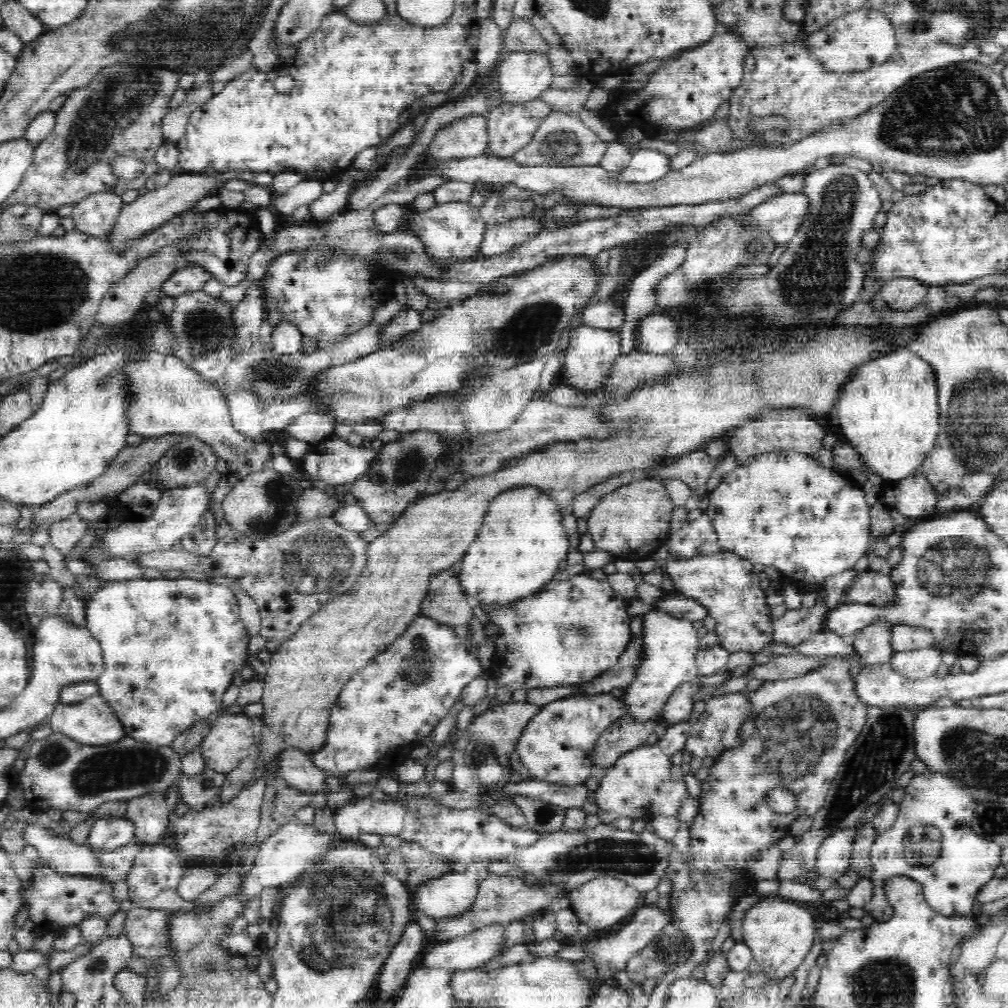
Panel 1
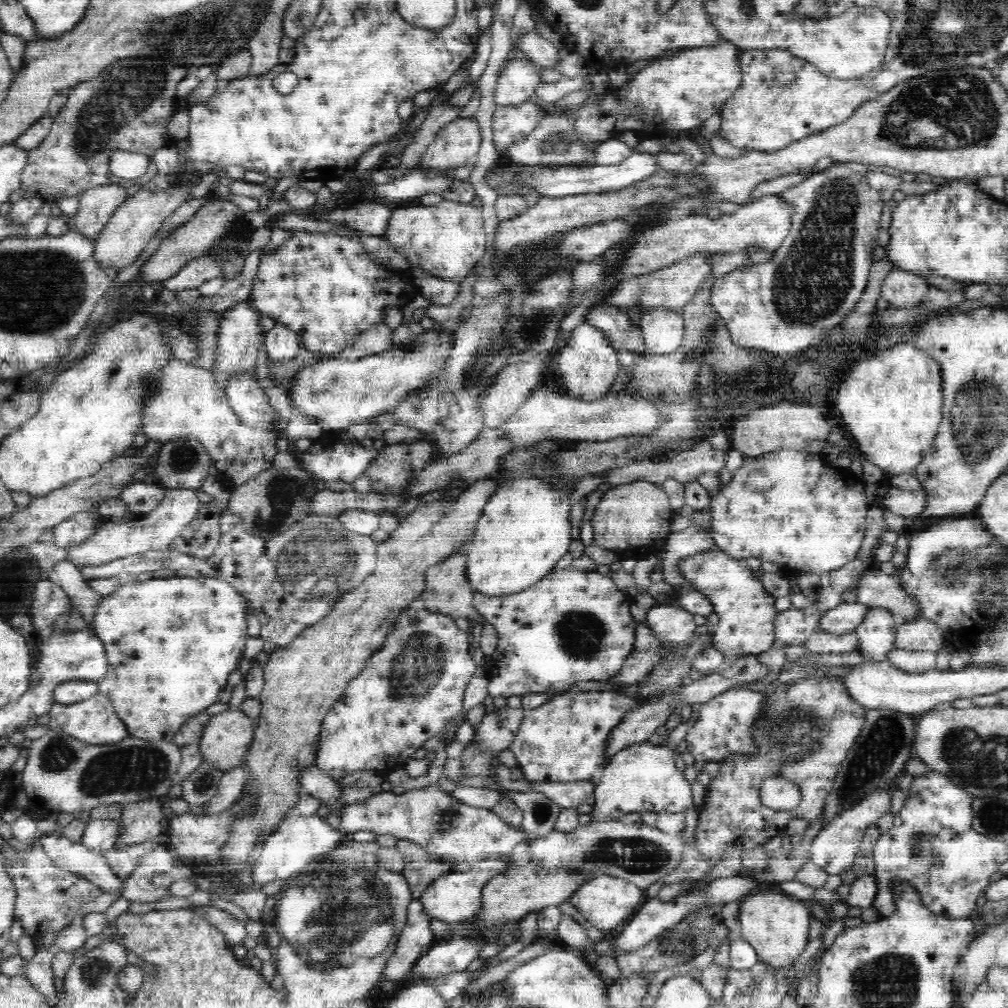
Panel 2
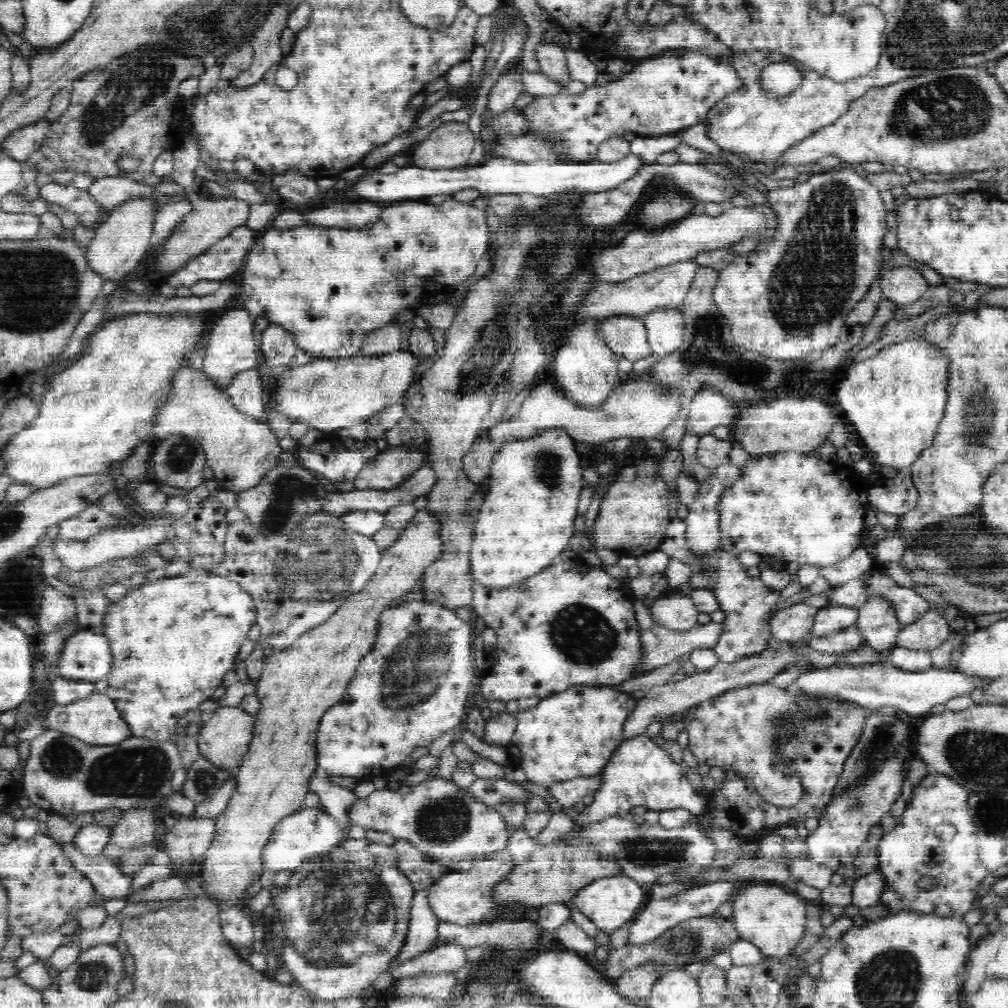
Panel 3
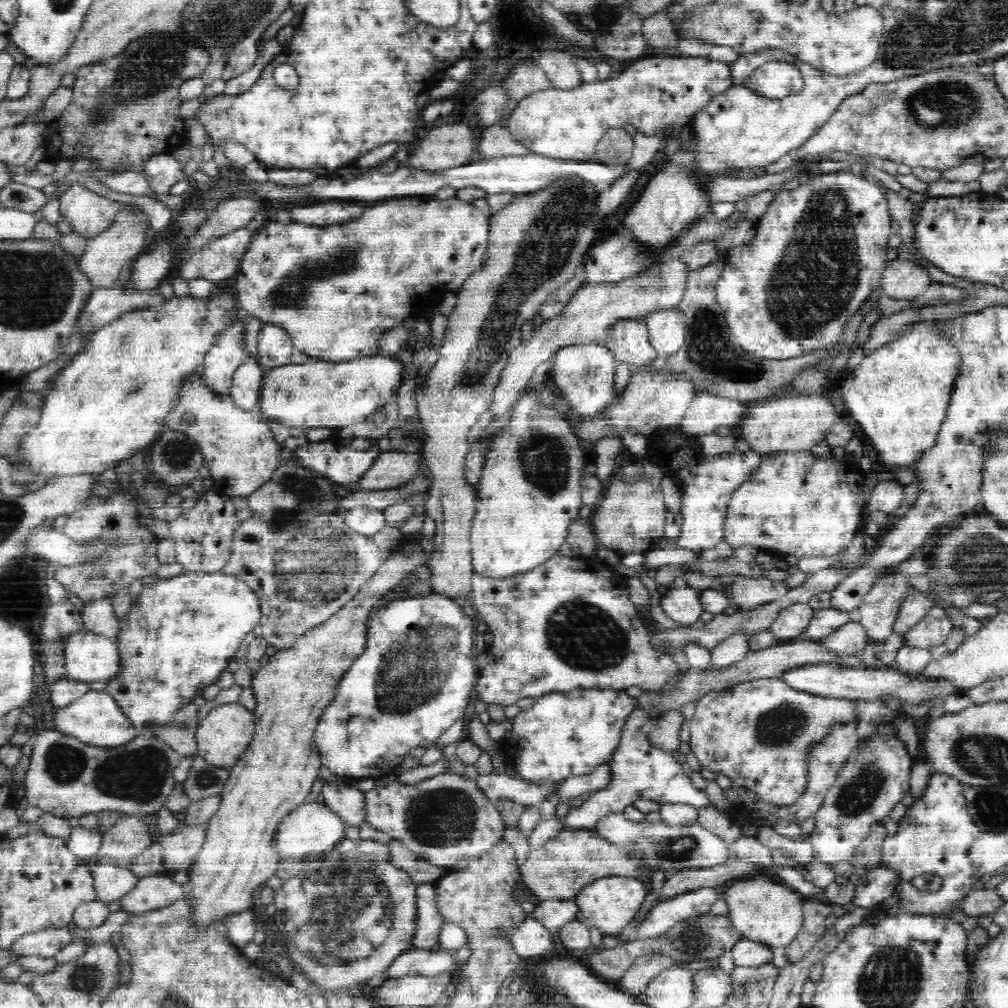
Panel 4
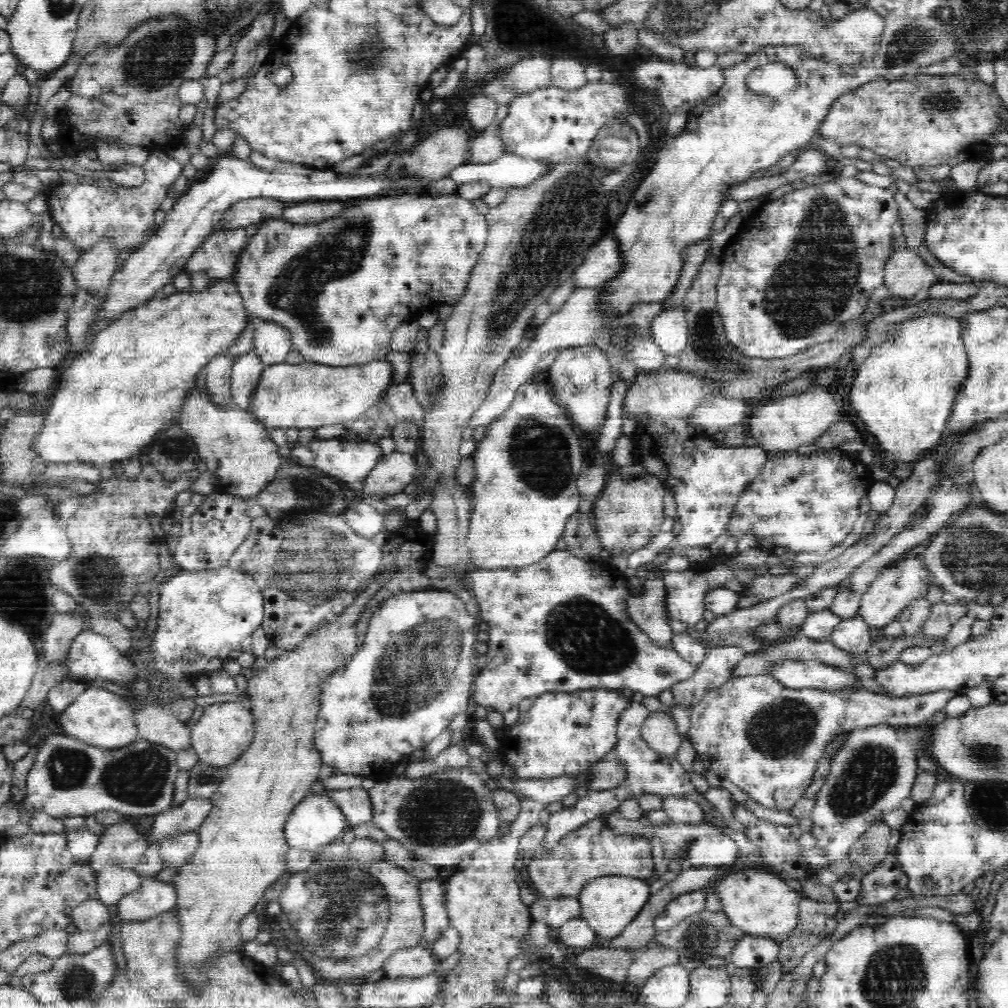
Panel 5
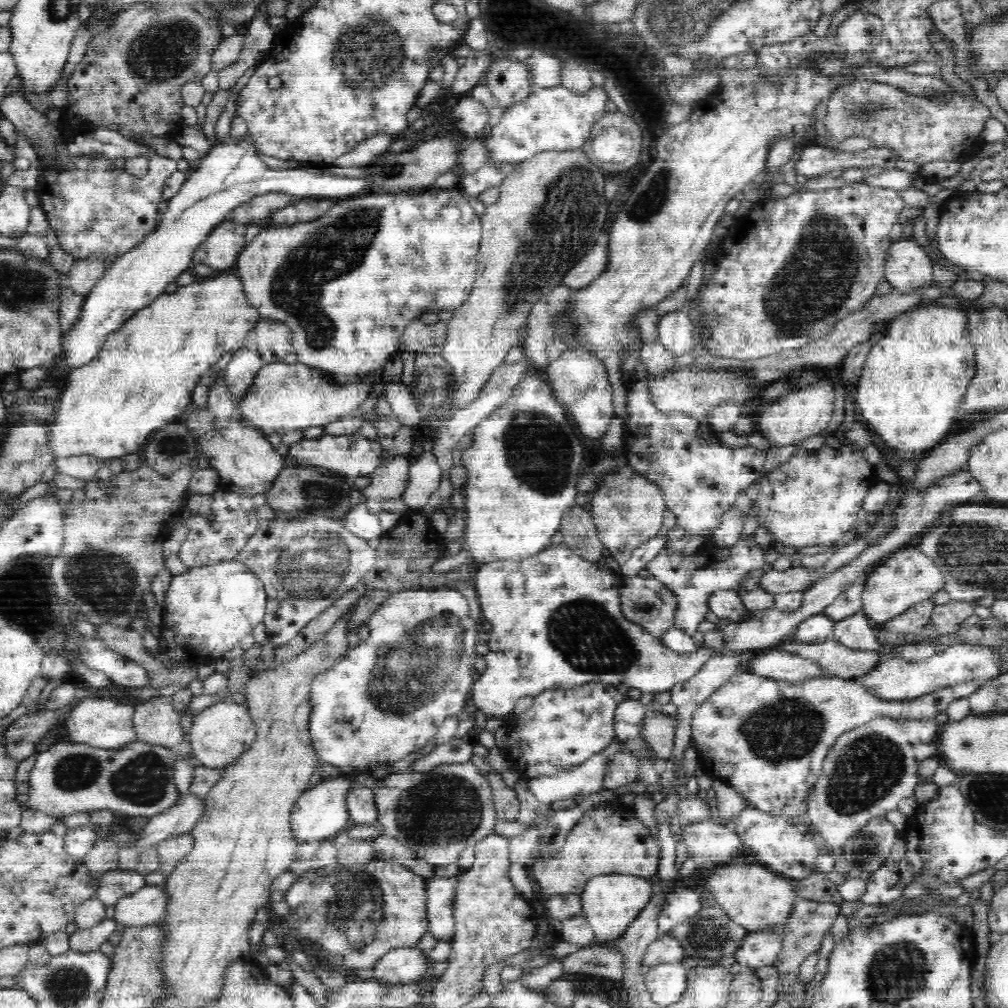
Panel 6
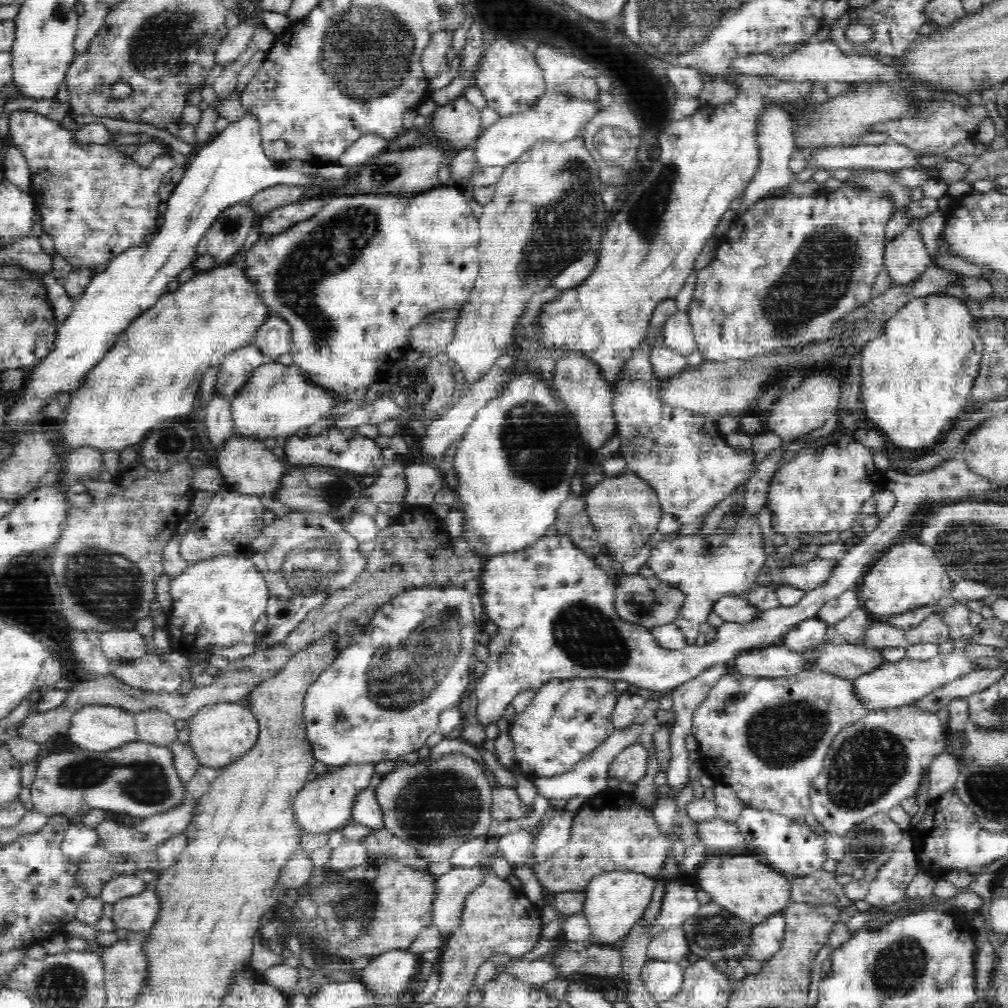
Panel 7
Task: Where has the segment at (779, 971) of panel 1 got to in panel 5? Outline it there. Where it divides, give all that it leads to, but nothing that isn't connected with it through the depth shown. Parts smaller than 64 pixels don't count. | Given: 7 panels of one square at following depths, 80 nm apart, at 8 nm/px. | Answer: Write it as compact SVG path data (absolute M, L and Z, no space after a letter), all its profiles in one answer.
M741 864L727 867L708 891L718 894L730 923L744 930L746 935L768 936L780 941L794 929L800 894L793 882L766 867Z

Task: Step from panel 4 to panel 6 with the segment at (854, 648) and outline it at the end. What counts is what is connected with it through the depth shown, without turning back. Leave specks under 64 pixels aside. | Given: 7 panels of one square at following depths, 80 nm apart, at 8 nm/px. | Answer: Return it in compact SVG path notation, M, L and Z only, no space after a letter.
M860 610L856 614L835 622L830 637L839 643L874 647L876 643L874 630L875 625L869 620L866 613Z

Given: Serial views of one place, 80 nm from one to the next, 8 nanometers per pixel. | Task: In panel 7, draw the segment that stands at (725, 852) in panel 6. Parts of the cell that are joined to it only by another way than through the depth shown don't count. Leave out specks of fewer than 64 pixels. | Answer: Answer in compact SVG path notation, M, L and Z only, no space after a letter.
M717 816L709 821L701 821L697 826L700 840L707 842L707 854L722 853L721 850L732 850L729 853L734 853L734 850L742 844L742 831L736 821L730 822Z

